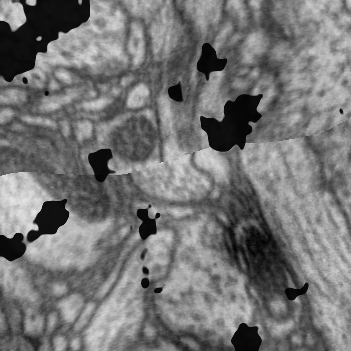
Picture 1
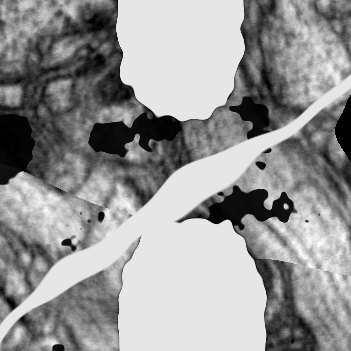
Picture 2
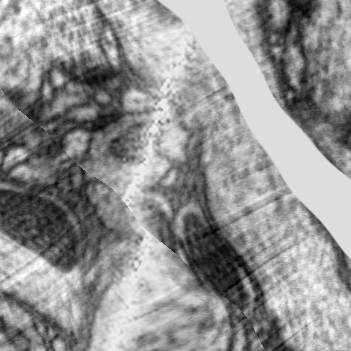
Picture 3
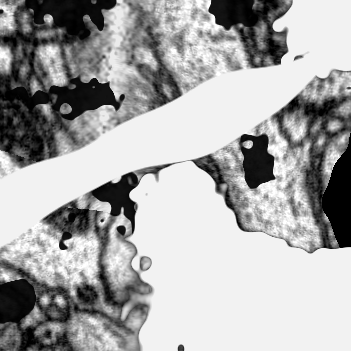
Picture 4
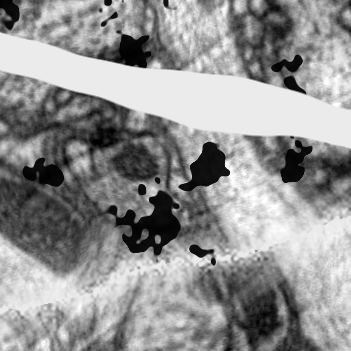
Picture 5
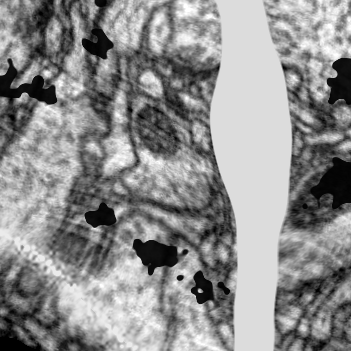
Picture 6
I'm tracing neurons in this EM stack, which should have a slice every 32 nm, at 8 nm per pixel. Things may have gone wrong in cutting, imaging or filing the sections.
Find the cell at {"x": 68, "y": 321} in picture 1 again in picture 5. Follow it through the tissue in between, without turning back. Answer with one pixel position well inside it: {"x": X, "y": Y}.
{"x": 64, "y": 335}

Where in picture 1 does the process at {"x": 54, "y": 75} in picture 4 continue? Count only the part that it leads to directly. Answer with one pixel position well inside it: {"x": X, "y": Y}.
{"x": 81, "y": 130}

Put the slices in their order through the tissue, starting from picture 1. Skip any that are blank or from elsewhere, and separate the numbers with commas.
1, 6, 3, 5, 2, 4

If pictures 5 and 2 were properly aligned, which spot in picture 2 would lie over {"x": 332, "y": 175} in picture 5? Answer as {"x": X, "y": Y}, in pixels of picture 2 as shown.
{"x": 310, "y": 129}

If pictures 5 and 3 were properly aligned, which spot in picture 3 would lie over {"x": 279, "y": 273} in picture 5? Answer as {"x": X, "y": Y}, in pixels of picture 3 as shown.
{"x": 237, "y": 254}

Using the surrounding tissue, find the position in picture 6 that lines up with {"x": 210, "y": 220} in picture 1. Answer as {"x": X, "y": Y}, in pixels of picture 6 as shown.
{"x": 131, "y": 218}

